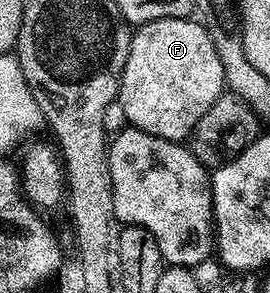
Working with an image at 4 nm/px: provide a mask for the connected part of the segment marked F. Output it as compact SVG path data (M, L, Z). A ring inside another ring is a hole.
M158 18L139 25L132 33L130 54L120 79L118 102L124 111L125 121L131 127L158 138L184 142L195 133L198 122L226 91L222 58L210 42L210 34L196 18Z

